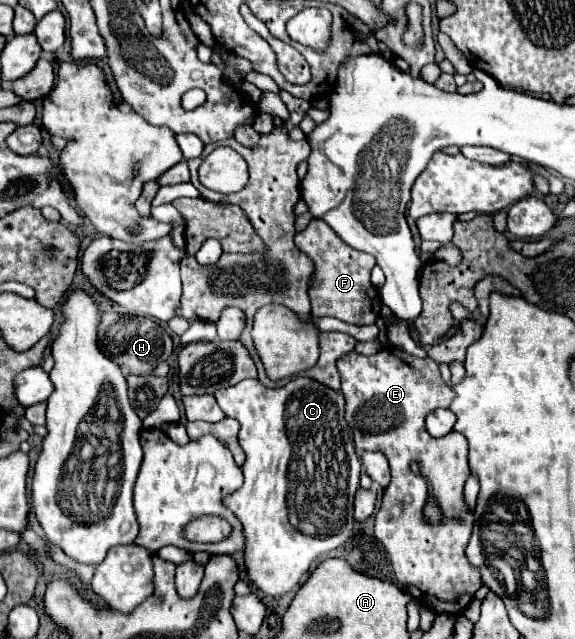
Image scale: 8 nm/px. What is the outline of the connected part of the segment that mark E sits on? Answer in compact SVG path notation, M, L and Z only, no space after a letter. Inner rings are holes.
M380 349L376 355L360 355L356 351L346 353L336 363L338 373L342 377L342 393L346 399L346 423L350 425L354 433L356 449L370 449L380 451L390 463L392 481L384 489L382 505L376 513L376 525L374 535L376 539L386 547L390 563L394 567L394 575L398 583L416 599L422 603L428 603L430 609L436 609L436 613L458 613L462 611L474 593L482 587L478 571L468 563L464 549L468 545L474 515L468 513L464 505L464 483L470 477L470 465L468 465L468 441L460 433L448 433L444 437L432 437L424 427L424 417L437 408L449 408L454 401L454 389L448 387L442 377L438 363L430 357L414 357L404 355L396 349ZM434 493L438 499L444 521L438 527L430 527L422 523L422 505L426 503L428 495Z

